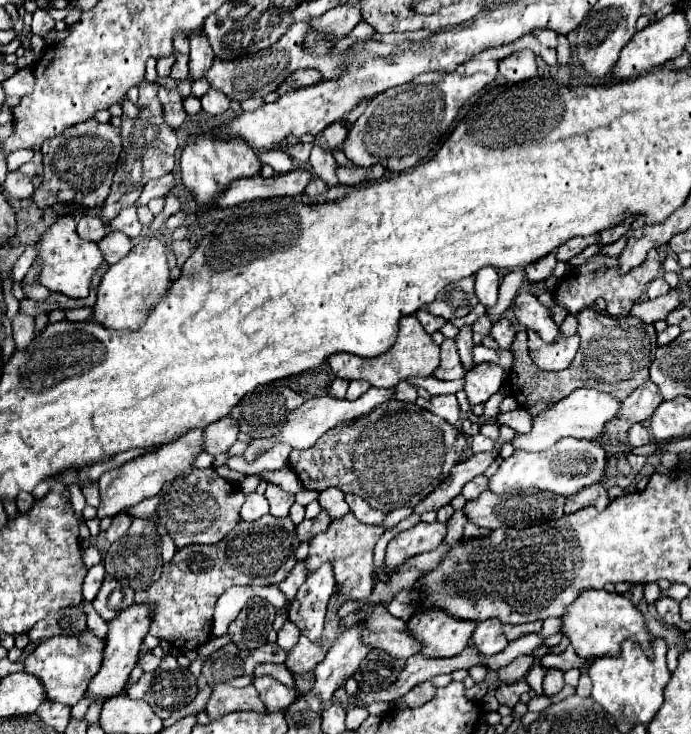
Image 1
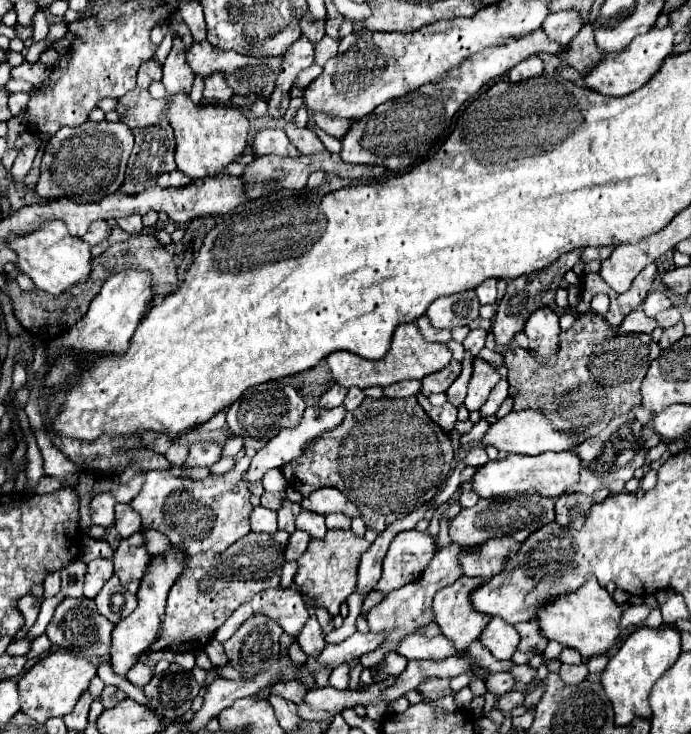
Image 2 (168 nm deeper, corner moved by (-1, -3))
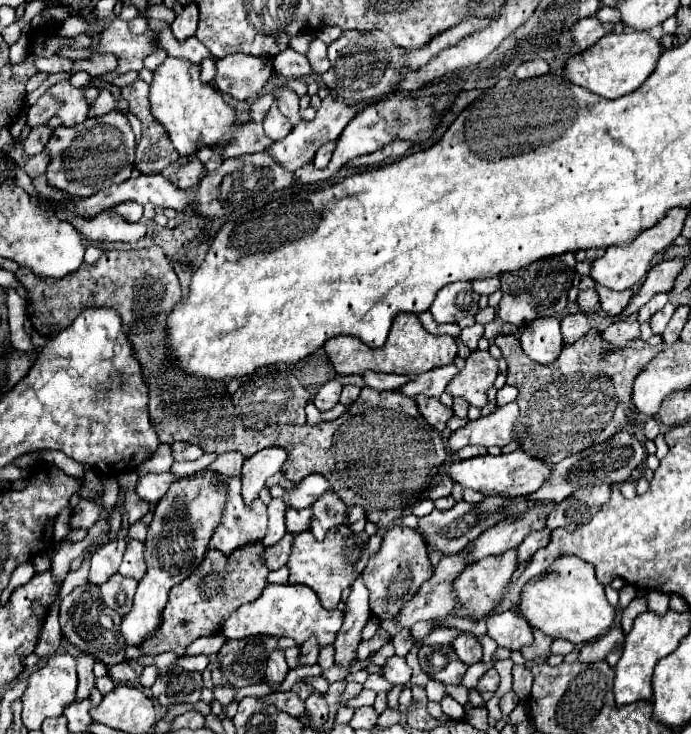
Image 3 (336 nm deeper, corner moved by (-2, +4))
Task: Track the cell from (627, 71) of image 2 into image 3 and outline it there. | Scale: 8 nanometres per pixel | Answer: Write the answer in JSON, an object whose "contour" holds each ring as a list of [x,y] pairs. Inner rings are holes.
{"contour":[[[628,31],[620,35],[608,33],[594,47],[566,61],[566,77],[574,85],[580,85],[596,95],[602,95],[606,99],[616,99],[636,91],[636,87],[642,85],[656,69],[660,55],[662,55],[662,43],[646,31]]]}

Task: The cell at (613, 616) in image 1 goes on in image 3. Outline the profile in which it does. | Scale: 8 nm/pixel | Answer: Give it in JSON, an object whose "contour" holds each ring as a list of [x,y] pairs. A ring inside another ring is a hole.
{"contour":[[[574,557],[558,559],[558,563],[554,563],[554,571],[542,575],[542,579],[534,579],[534,583],[528,583],[522,589],[522,601],[516,609],[522,611],[522,617],[538,631],[552,639],[568,639],[576,645],[608,633],[616,615],[616,609],[604,595],[604,585],[594,577],[594,567]]]}

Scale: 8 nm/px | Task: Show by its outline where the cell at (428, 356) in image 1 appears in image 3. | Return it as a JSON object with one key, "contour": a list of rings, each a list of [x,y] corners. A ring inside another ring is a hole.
{"contour":[[[400,313],[390,329],[388,341],[380,349],[366,347],[356,337],[332,337],[324,345],[326,355],[330,357],[338,375],[364,375],[366,371],[380,373],[400,373],[400,375],[418,375],[434,367],[452,363],[456,359],[456,341],[452,337],[434,337],[430,335],[414,313]]]}

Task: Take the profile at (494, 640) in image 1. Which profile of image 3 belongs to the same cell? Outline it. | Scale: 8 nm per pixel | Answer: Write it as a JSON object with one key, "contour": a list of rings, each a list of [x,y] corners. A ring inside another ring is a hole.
{"contour":[[[514,609],[488,615],[486,625],[488,625],[486,635],[490,635],[498,643],[498,647],[516,651],[516,649],[522,649],[524,645],[532,643],[532,627]]]}

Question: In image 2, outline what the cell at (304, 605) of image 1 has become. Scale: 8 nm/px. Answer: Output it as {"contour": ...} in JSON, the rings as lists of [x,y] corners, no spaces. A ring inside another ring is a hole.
{"contour":[[[313,616],[309,618],[309,622],[301,630],[301,634],[297,636],[297,642],[307,656],[317,658],[317,654],[325,648],[325,638],[323,638],[323,632],[321,632],[317,618],[313,618]]]}

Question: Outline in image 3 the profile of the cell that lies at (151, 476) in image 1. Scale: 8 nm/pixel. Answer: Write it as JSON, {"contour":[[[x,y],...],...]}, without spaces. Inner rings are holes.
{"contour":[[[82,499],[76,509],[72,511],[72,519],[70,519],[70,525],[74,529],[90,529],[102,515],[102,507],[96,503],[96,501],[88,501],[88,499]]]}

